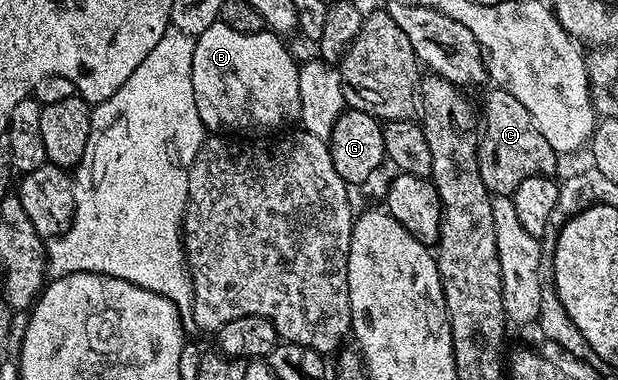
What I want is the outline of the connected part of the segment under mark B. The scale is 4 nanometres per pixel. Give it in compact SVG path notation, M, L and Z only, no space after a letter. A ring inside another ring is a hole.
M221 22L208 26L204 34L200 34L194 41L194 53L192 54L192 94L196 94L196 110L200 110L200 122L210 134L270 134L281 129L285 120L297 121L300 117L300 78L298 70L299 61L294 61L289 50L282 45L283 37L270 30L258 33L240 33L232 30L231 26Z

